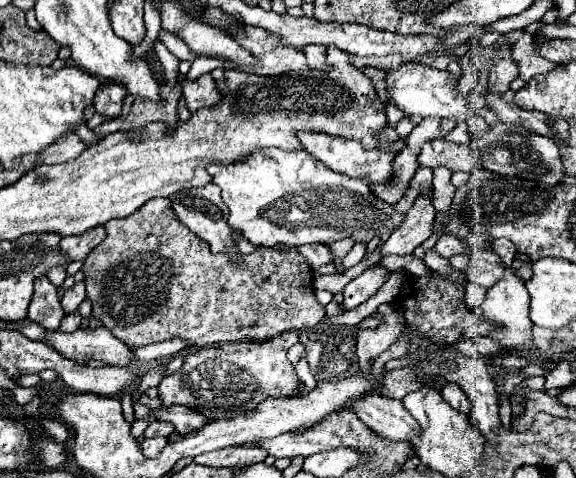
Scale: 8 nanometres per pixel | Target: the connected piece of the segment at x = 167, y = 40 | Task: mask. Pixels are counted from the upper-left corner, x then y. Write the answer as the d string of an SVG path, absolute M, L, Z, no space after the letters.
M161 30L158 34L158 40L180 61L189 61L192 63L197 58L197 55L189 49L183 40L169 32Z

